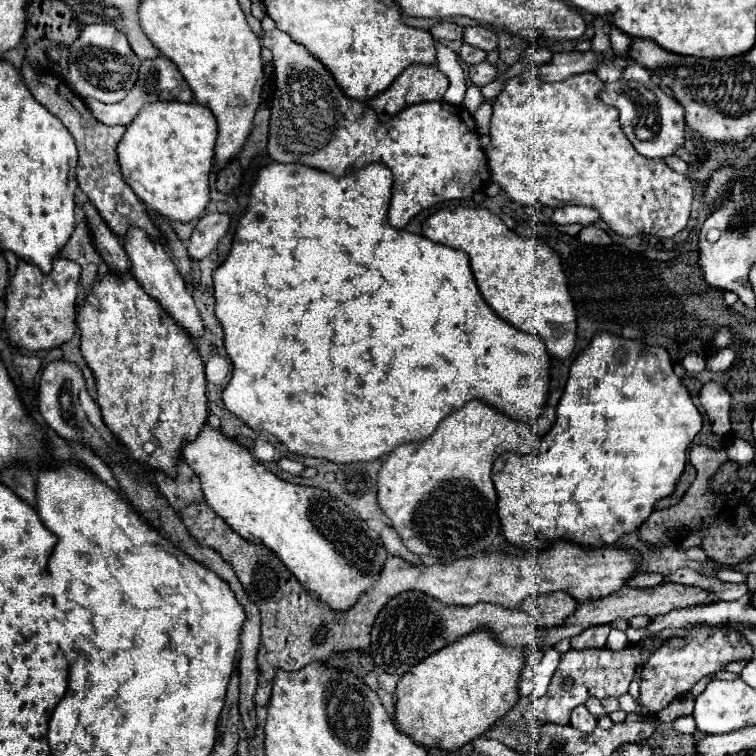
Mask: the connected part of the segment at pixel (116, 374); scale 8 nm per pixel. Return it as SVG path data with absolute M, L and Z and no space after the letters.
M107 273L105 277L101 277L101 281L95 281L89 297L85 299L85 305L77 309L77 327L79 327L79 333L81 333L81 353L85 357L85 363L89 365L89 369L93 371L93 377L95 377L95 389L97 389L97 405L101 409L101 417L105 421L105 425L109 427L109 431L127 447L129 455L133 461L145 465L145 467L151 467L151 469L157 469L165 475L171 475L175 477L175 465L181 457L181 449L185 443L189 441L195 441L195 437L201 433L201 427L207 423L207 417L209 417L209 407L207 407L207 381L205 381L205 371L203 371L203 361L199 357L199 353L195 351L195 343L191 341L191 337L177 325L173 323L173 319L169 319L169 315L161 309L161 305L149 297L141 285L137 283L137 279L133 279L131 275L111 275Z

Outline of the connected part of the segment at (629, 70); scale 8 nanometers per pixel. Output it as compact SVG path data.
M631 63L625 67L623 75L615 83L605 83L603 91L599 93L601 103L613 105L621 113L621 129L625 125L625 135L631 145L637 149L639 155L647 159L675 155L675 151L685 141L685 117L683 107L673 99L667 97L659 85L651 81L651 75L639 63Z

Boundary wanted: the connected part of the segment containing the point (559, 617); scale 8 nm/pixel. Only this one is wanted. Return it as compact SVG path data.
M561 591L549 595L533 595L521 603L521 609L527 611L537 623L545 627L563 623L569 615L573 615L575 607L577 601Z

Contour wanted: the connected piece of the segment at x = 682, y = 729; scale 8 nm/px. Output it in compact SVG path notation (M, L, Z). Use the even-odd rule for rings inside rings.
M693 717L675 719L675 721L673 721L673 727L675 727L679 733L695 733L695 731L697 731L697 725L695 725L695 719L693 719Z

